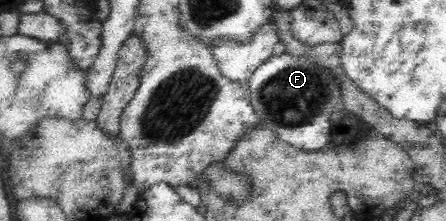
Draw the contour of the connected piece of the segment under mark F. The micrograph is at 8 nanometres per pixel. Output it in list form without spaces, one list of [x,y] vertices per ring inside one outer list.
[[[272,54],[246,80],[250,104],[259,126],[273,131],[280,140],[305,151],[318,150],[336,136],[330,116],[343,108],[341,84],[327,68],[316,64],[307,54]]]

